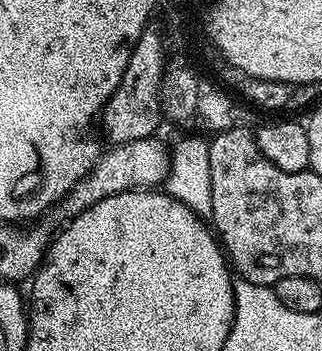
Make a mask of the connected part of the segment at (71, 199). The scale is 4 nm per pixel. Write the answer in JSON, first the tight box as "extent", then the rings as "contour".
{"extent":[58,137,170,218],"contour":[[[147,137],[130,143],[112,145],[109,150],[109,153],[108,150],[101,152],[94,168],[60,202],[58,209],[59,212],[65,213],[65,218],[76,217],[110,195],[130,193],[137,189],[152,189],[167,182],[170,149],[167,144],[164,146],[160,139]]]}

